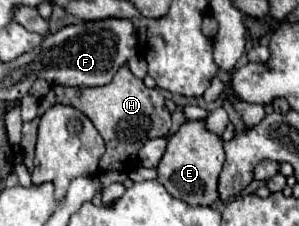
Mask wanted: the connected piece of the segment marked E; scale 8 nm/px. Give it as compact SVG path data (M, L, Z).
M185 121L167 143L167 151L157 165L157 181L169 191L169 195L181 199L187 205L213 207L219 201L217 179L225 161L221 137L205 131L205 121Z

